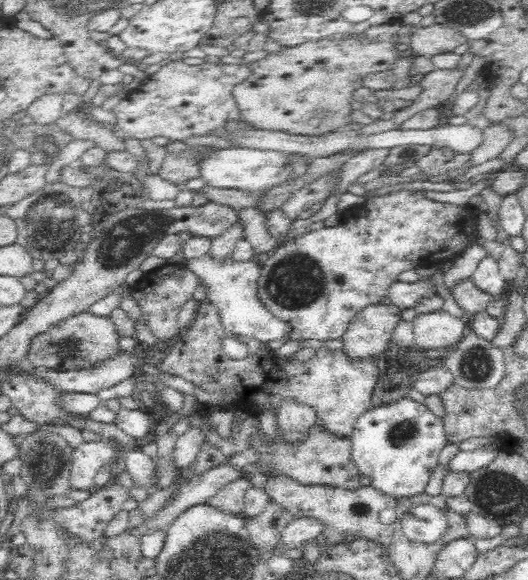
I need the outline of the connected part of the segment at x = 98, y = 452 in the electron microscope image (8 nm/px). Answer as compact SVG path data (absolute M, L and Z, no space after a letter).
M84 442L74 449L72 470L70 470L70 489L88 490L95 486L95 476L110 458L115 456L112 448L104 442Z

